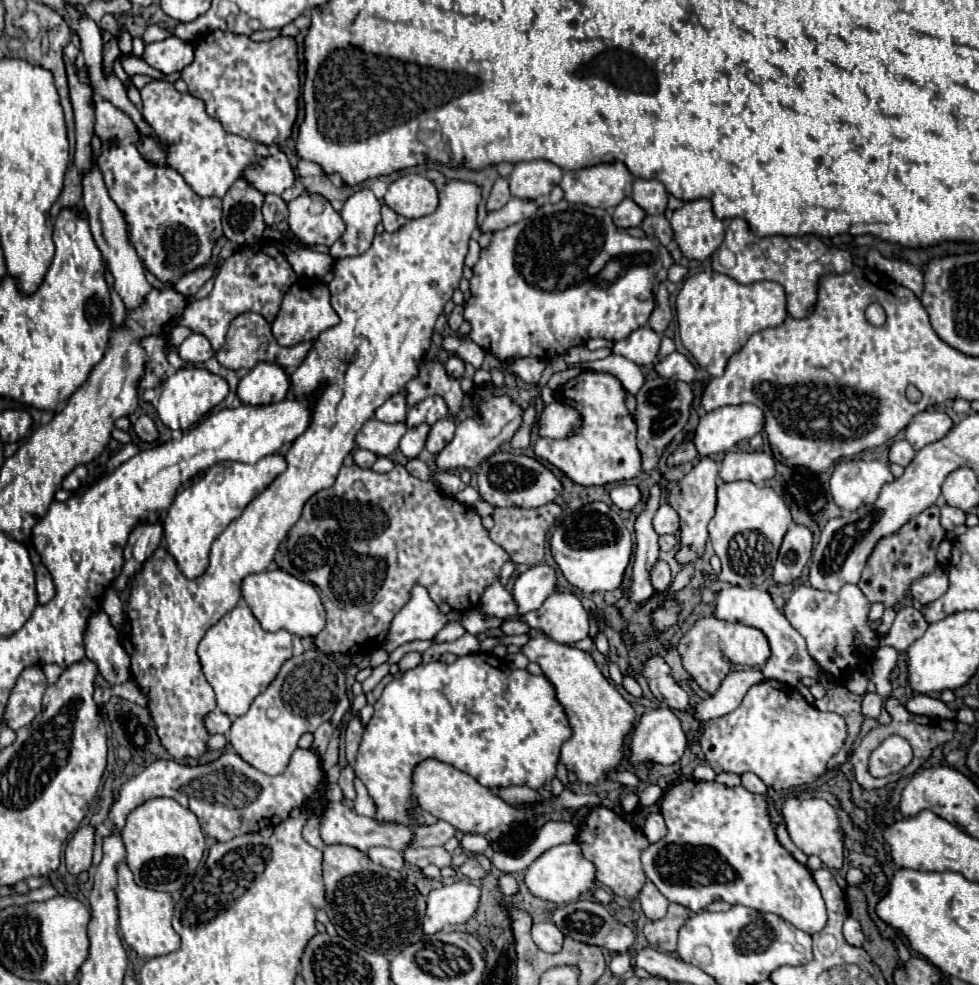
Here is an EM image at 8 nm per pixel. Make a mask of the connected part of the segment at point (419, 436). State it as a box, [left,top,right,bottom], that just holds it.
[400,423,430,459]

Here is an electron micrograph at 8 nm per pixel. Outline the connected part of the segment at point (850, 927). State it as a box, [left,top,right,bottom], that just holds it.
[844,917,864,947]

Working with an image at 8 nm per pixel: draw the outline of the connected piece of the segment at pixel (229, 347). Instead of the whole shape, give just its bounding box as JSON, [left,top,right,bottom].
[216,313,314,371]

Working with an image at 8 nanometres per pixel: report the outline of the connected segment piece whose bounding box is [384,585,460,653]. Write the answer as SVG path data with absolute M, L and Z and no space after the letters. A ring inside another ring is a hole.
M420 585L412 589L410 601L396 613L392 619L390 631L384 641L384 651L392 653L396 647L418 641L418 639L434 639L434 635L450 621L460 619L460 613L450 611L448 615L440 613L438 605L430 599L428 591Z

